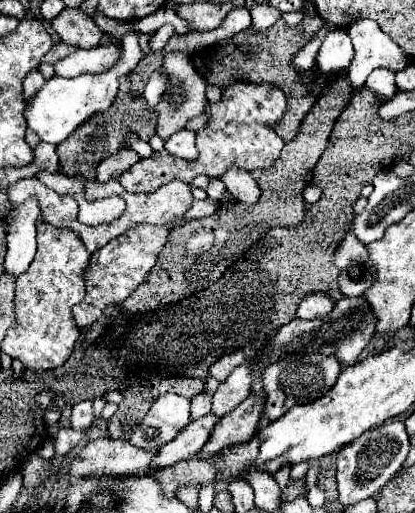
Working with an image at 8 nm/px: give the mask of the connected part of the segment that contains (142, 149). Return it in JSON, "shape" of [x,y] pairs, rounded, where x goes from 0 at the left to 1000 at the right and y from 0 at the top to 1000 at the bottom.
{"shape":[[[313,263],[308,267],[308,275],[313,275],[313,290],[323,290],[333,302],[337,302],[337,310],[357,310],[371,294],[366,294],[366,287],[357,283],[357,279],[347,279],[347,275],[337,275],[328,263]]]}

